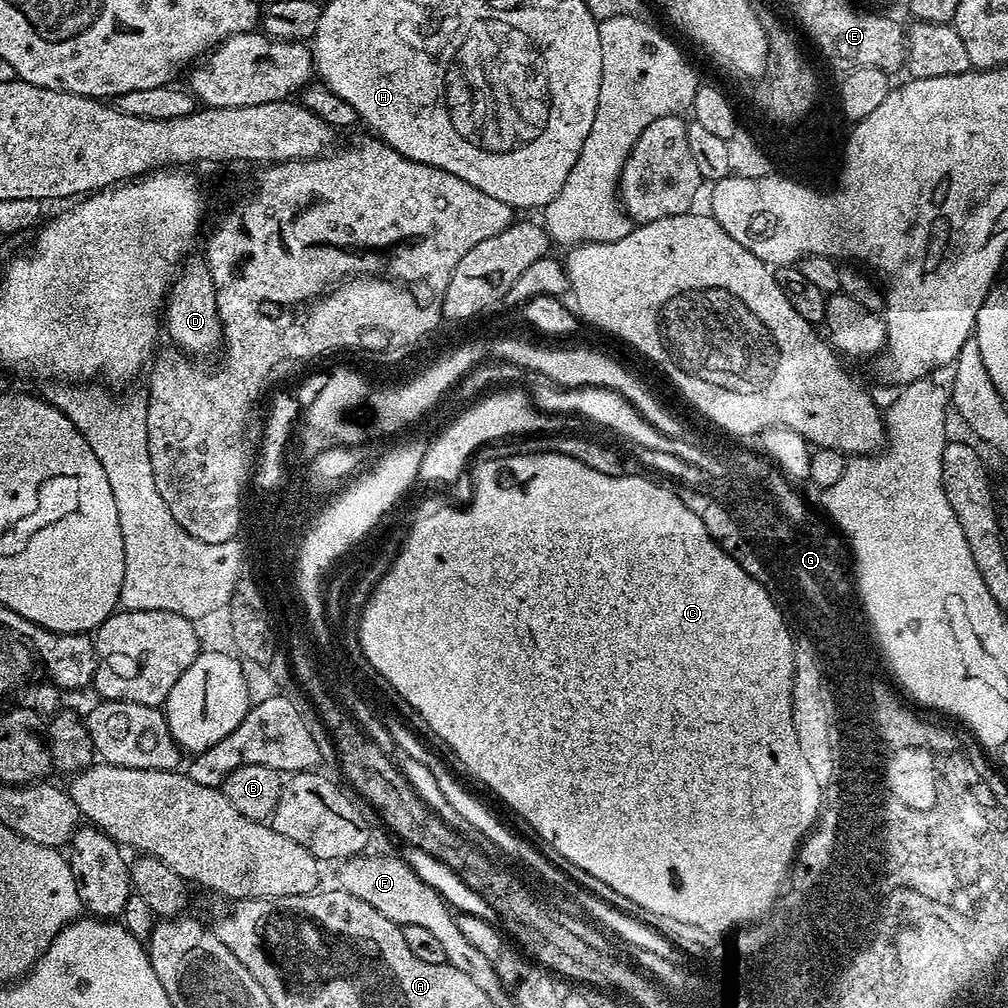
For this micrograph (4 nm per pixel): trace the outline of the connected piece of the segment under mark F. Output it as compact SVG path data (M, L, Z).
M359 854L348 857L339 863L339 887L364 902L369 902L376 910L395 924L404 927L414 925L425 927L442 945L446 953L446 962L462 971L470 978L478 990L482 990L494 1006L507 1003L508 995L504 985L497 976L493 964L469 939L458 929L456 916L451 907L431 886L423 882L419 876L405 863L402 857L368 856Z

